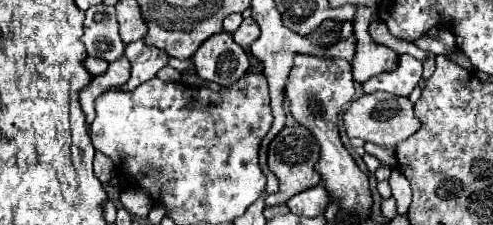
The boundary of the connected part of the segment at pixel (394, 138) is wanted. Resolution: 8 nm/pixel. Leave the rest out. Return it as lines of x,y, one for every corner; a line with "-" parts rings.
376,91
376,93
362,95
350,103
348,111
344,113
344,127
346,127
348,137
360,137
365,142
374,143
386,149
396,149
398,143
402,143
414,131
418,131
420,121
416,119
414,105
408,97
398,97
398,95
390,95
384,91

